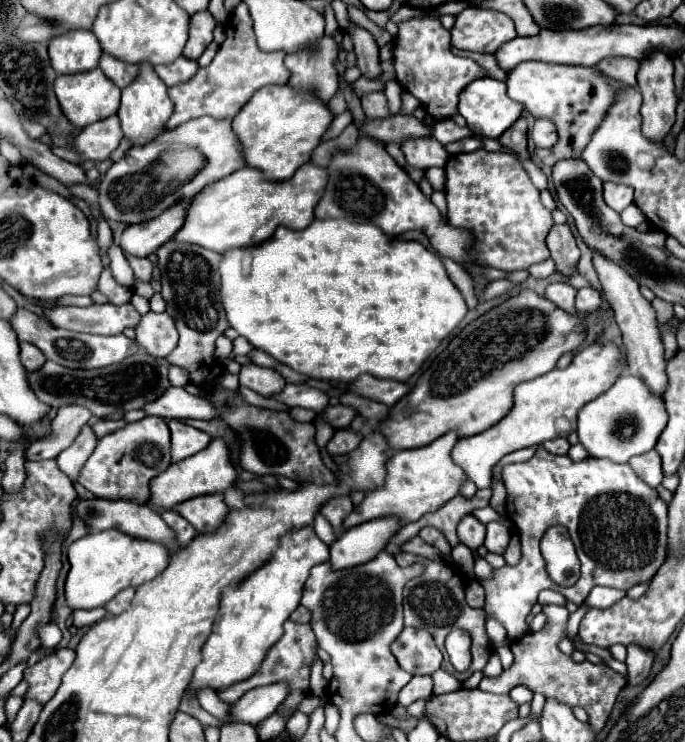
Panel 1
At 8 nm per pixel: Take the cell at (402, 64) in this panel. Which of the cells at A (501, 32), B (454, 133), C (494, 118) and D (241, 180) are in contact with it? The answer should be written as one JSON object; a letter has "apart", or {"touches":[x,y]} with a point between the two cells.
{"A":{"touches":[450,39]},"B":{"touches":[444,119]},"C":{"touches":[465,87]},"D":"apart"}

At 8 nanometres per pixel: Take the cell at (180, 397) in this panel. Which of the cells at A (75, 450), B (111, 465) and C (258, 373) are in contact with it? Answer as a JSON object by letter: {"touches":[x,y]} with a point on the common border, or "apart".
{"A":"apart","B":{"touches":[158,415]},"C":"apart"}

